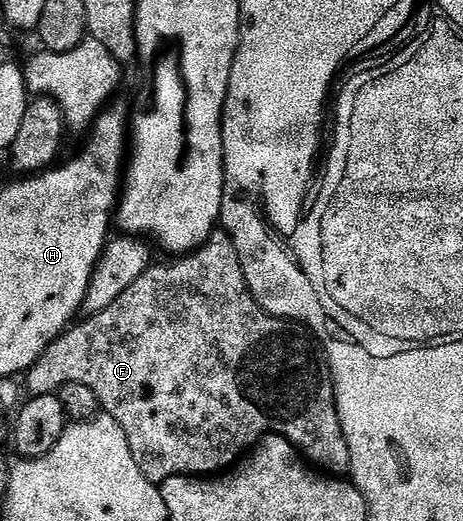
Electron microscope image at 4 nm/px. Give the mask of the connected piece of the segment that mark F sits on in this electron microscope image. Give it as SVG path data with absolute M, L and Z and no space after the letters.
M215 232L198 250L174 257L169 260L166 266L157 265L150 265L149 270L143 272L143 276L139 276L139 280L135 280L135 284L131 284L131 288L127 288L127 292L123 292L123 296L119 296L119 300L115 300L110 306L103 308L103 312L88 315L84 319L86 322L78 321L76 324L70 325L64 334L60 334L41 353L39 360L23 378L24 389L25 386L29 389L28 397L56 394L67 382L83 384L86 388L91 388L91 392L95 392L95 396L99 400L101 410L111 415L119 424L119 428L123 428L123 432L127 436L127 444L131 444L131 456L135 456L135 464L139 464L139 472L143 472L143 476L147 476L147 480L158 484L180 474L190 476L220 475L222 472L228 471L242 455L252 451L253 447L266 434L283 436L314 467L333 476L348 475L351 452L347 448L347 440L343 436L343 428L337 411L337 397L333 395L333 375L329 373L329 364L322 347L318 345L306 327L283 318L274 318L272 314L265 313L265 309L253 299L247 288L247 280L243 276L243 264L239 264L239 252L235 252L235 244L229 239L229 235L224 232Z

